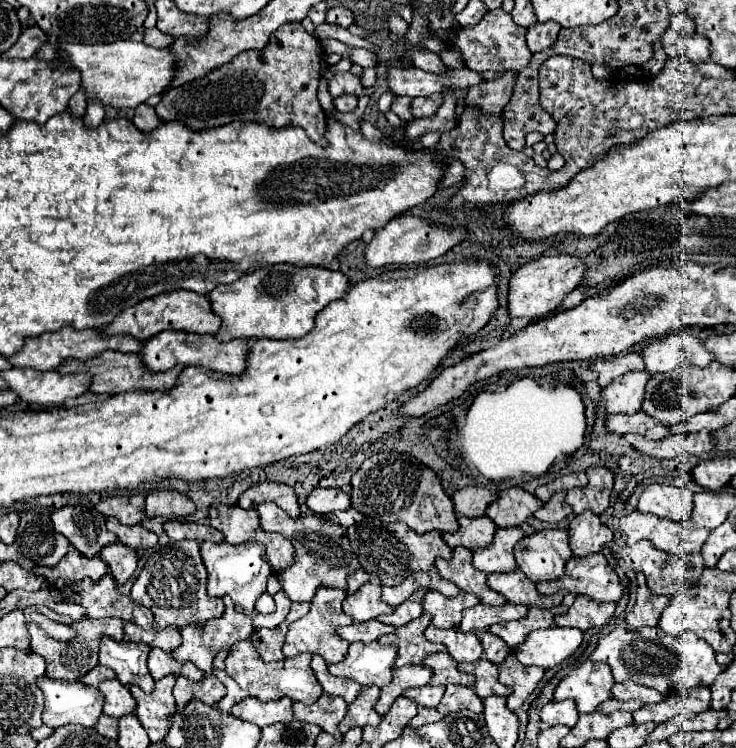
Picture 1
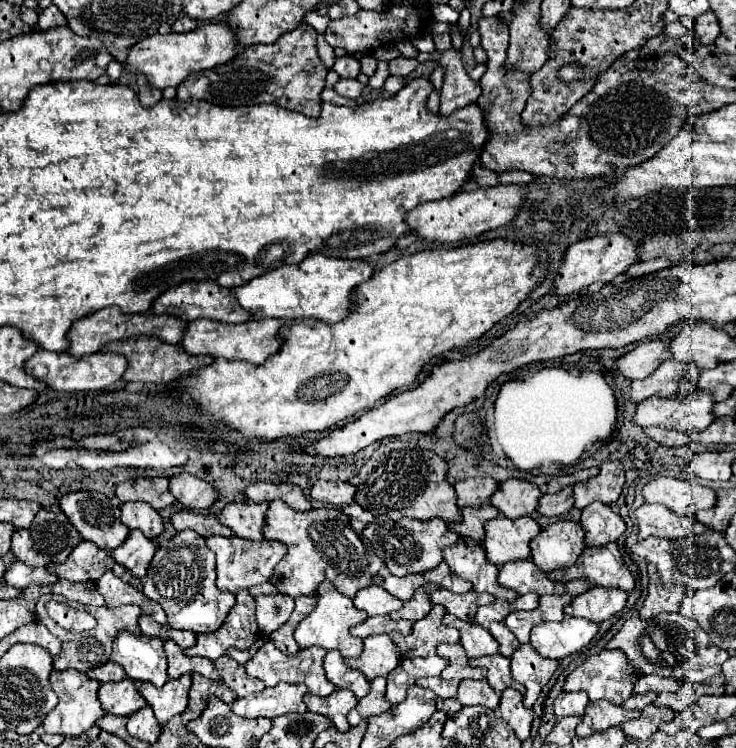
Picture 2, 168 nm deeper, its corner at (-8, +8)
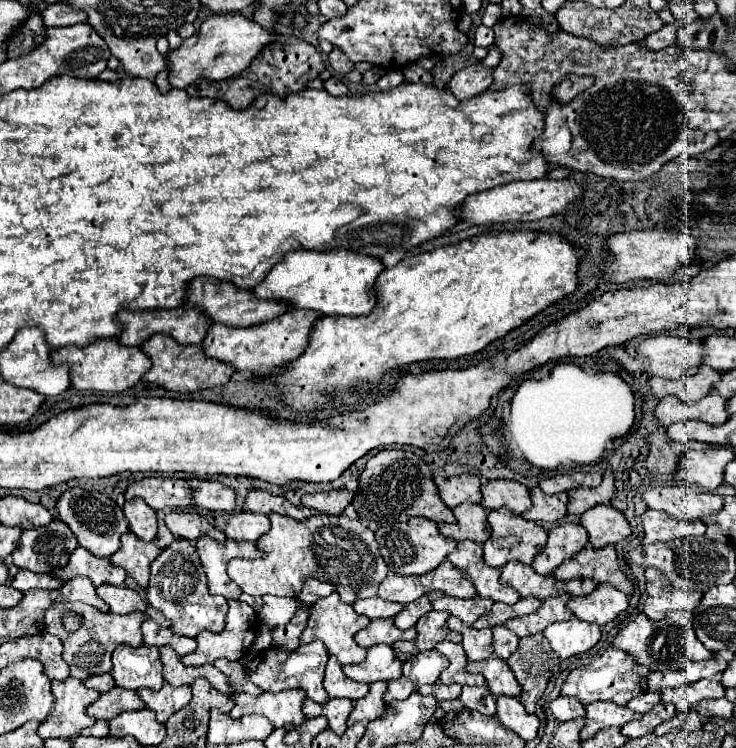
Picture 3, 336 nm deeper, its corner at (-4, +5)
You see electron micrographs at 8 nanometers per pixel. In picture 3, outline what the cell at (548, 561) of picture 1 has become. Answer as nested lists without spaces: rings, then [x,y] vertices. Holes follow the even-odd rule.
[[[565,523],[549,531],[545,549],[535,557],[533,569],[541,575],[551,575],[563,561],[577,555],[587,543],[587,531],[581,525]]]

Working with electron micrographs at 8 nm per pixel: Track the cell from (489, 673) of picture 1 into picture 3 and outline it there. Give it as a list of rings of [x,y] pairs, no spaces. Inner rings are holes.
[[[491,657],[491,659],[481,661],[481,663],[479,661],[477,663],[469,663],[467,669],[471,673],[485,675],[487,685],[489,685],[489,689],[491,689],[491,693],[495,697],[501,697],[501,695],[519,697],[519,693],[521,693],[521,687],[517,683],[515,675],[511,673],[509,665],[503,659],[499,659],[499,657]]]

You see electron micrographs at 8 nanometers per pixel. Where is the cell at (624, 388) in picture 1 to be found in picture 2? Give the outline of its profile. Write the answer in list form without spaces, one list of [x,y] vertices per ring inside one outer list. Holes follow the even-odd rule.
[[[667,360],[645,380],[633,380],[631,396],[635,402],[641,402],[655,394],[673,396],[679,392],[679,384],[687,376],[689,376],[691,384],[695,386],[700,377],[700,369],[695,364]]]

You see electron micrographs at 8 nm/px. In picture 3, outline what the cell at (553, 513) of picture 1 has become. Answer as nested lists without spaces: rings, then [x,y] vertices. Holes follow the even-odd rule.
[[[539,487],[531,489],[533,507],[523,513],[525,519],[535,523],[557,523],[567,513],[567,493],[547,495]]]

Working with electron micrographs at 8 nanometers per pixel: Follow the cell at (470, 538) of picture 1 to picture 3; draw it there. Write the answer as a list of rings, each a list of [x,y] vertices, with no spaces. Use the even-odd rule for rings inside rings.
[[[461,503],[459,507],[453,509],[453,515],[457,519],[457,523],[447,525],[441,523],[439,531],[445,537],[453,537],[455,541],[463,541],[463,539],[471,539],[475,543],[485,543],[489,539],[489,525],[487,525],[487,509],[483,505],[477,503]]]

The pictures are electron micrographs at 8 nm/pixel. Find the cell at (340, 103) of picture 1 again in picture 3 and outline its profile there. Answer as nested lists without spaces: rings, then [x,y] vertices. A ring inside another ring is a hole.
[[[339,77],[327,79],[327,81],[325,81],[325,91],[331,93],[331,95],[347,95],[347,93],[349,93],[347,85],[345,85],[343,79],[339,79]]]

